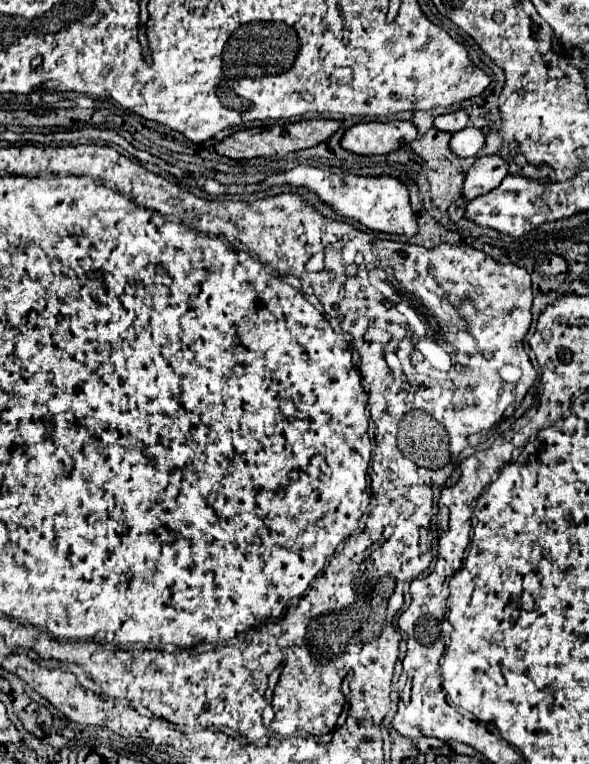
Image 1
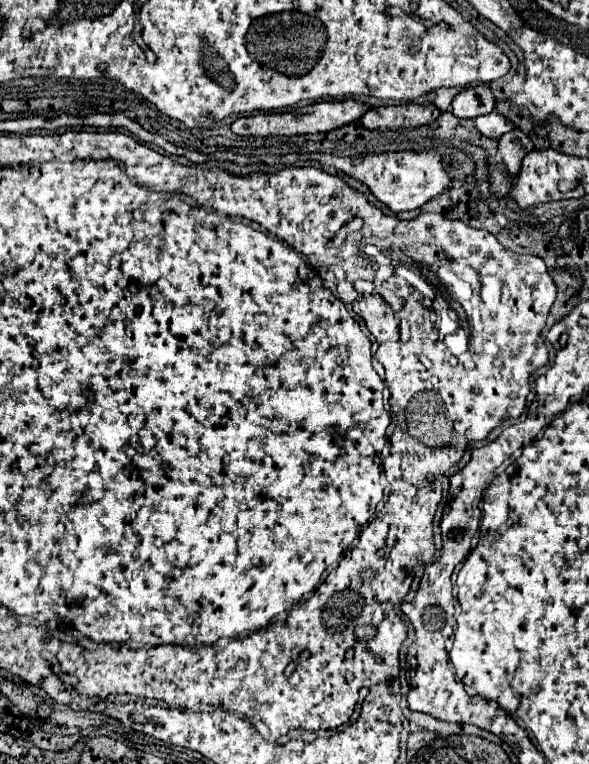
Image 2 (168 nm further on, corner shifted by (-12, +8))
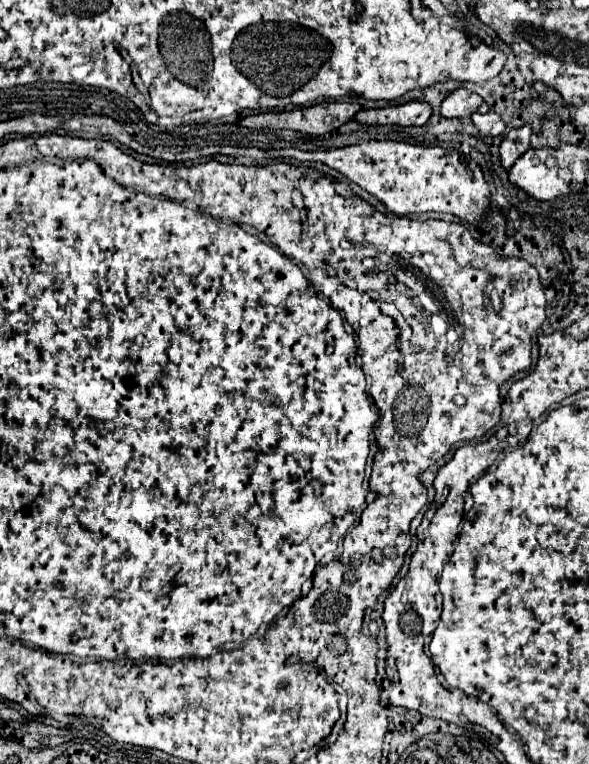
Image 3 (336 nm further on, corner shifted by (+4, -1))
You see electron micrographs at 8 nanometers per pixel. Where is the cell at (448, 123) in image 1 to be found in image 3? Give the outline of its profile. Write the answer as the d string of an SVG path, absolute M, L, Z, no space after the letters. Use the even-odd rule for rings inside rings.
M458 88L446 96L440 106L440 114L444 118L464 118L474 112L488 112L488 104L474 92L466 88Z

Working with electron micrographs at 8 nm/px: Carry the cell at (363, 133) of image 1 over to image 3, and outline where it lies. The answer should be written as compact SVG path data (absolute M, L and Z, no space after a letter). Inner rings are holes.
M414 100L382 110L360 110L354 120L360 124L398 124L398 126L424 126L432 114L430 104Z

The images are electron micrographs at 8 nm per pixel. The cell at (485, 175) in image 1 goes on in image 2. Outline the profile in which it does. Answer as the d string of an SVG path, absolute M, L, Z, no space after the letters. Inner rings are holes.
M514 129L512 133L506 133L504 137L500 137L500 145L498 151L504 155L504 163L508 167L510 175L516 175L520 171L522 159L534 149L532 139L522 133L520 129Z

